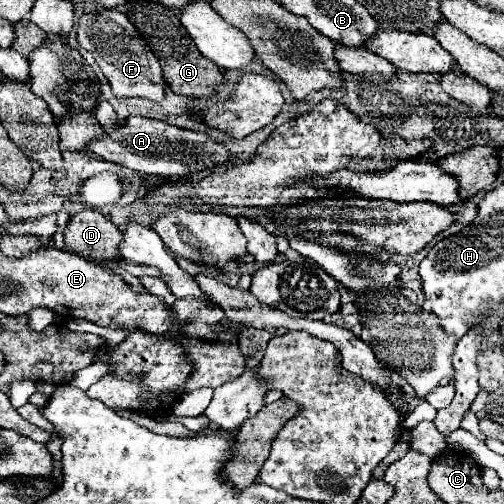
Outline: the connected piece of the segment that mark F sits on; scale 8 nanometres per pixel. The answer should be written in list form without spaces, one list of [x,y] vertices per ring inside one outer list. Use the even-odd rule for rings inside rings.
[[[97,9],[91,13],[83,13],[77,19],[77,43],[93,53],[117,97],[143,97],[149,101],[163,101],[167,85],[161,65],[145,39],[137,33],[137,29],[121,11]]]

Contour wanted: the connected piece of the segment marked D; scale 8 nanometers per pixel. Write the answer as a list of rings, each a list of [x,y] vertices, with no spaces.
[[[85,207],[73,215],[63,229],[67,247],[85,259],[93,259],[107,267],[111,261],[121,257],[119,243],[123,239],[121,231],[113,225],[109,217],[101,211]]]

